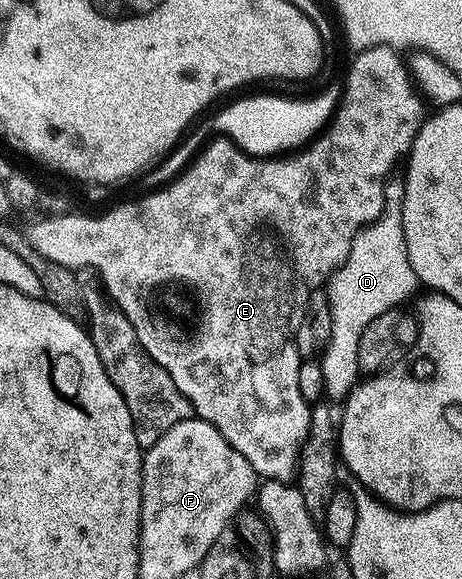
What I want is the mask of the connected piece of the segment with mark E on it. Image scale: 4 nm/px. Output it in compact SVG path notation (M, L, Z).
M372 46L369 50L359 51L348 70L348 79L343 79L343 94L331 121L319 136L287 156L249 157L232 141L218 140L222 142L210 143L197 156L196 163L177 182L169 184L168 190L156 190L137 202L116 206L97 218L75 212L44 216L40 218L44 226L33 221L26 230L28 243L42 252L46 260L54 260L54 264L62 264L77 272L83 272L89 266L100 277L99 285L108 291L116 309L123 312L126 320L130 320L142 349L170 374L170 380L174 380L174 384L178 384L178 392L182 392L182 396L190 402L195 417L214 424L214 428L222 432L224 439L238 452L242 452L246 460L250 460L254 472L264 480L293 481L296 464L300 461L300 446L308 435L312 412L310 403L303 398L302 391L298 388L302 355L296 347L296 333L302 324L302 316L306 312L310 296L315 290L321 289L332 277L332 273L343 264L360 230L371 225L384 213L384 188L390 178L388 173L399 162L401 165L402 159L412 150L420 125L426 117L425 99L409 67L407 70L403 60L396 54L399 53L391 46Z

